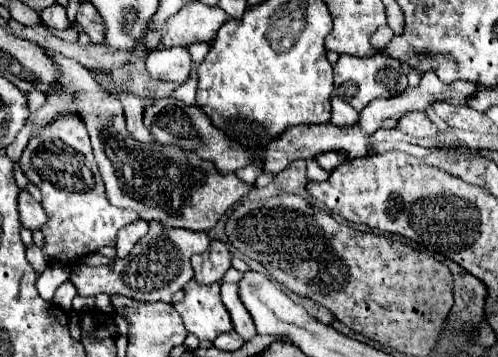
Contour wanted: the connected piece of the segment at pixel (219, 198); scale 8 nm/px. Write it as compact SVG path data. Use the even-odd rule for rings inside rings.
M57 52L47 54L55 60L55 64L61 70L59 82L63 86L71 86L79 96L77 112L89 130L95 162L103 176L107 198L113 206L135 206L135 212L139 212L143 220L147 222L159 220L163 228L185 228L191 232L207 232L241 196L245 196L251 190L251 186L241 182L235 174L221 176L211 162L203 162L193 152L185 152L179 146L137 144L125 130L125 116L121 102L105 94L91 76L91 72L79 62L65 58ZM169 166L181 170L179 180L173 180L167 174Z

